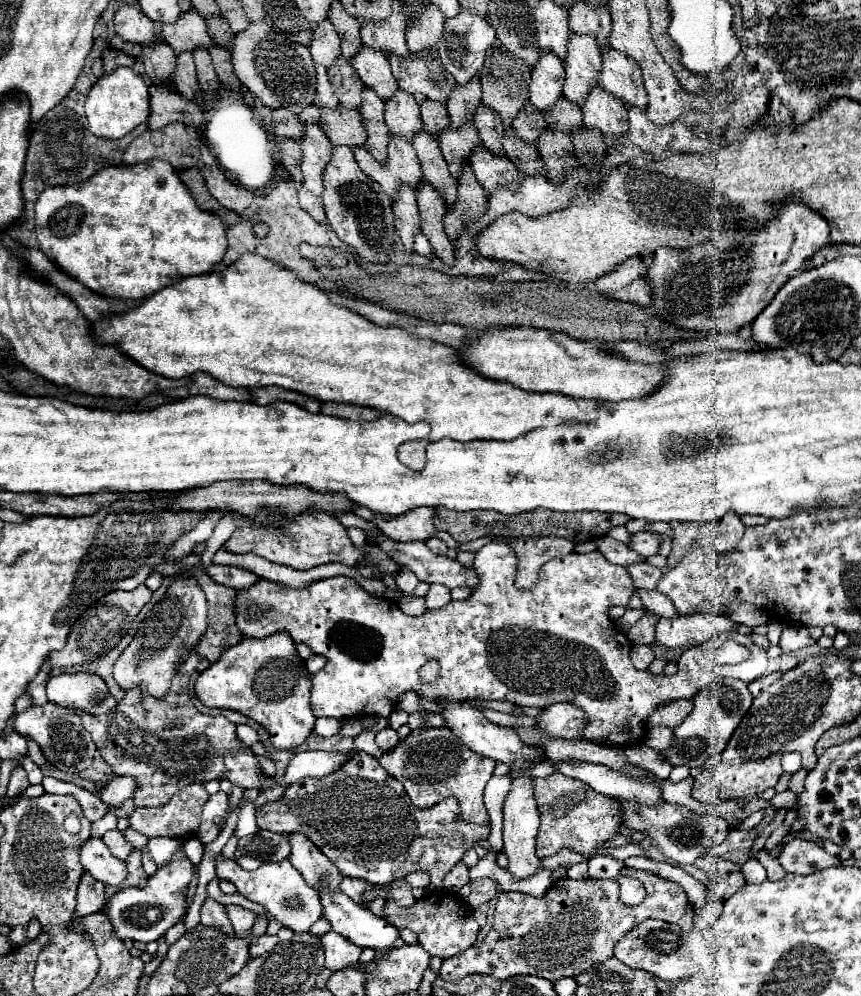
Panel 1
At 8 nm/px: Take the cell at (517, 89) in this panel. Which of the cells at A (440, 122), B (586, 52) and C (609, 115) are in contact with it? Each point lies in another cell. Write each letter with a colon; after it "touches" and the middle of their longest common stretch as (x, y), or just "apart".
A: apart
B: apart
C: apart

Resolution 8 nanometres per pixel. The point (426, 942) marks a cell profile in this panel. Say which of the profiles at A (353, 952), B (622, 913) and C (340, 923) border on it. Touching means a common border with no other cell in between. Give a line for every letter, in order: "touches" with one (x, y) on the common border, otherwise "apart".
A: apart
B: touches (459, 953)
C: touches (391, 923)

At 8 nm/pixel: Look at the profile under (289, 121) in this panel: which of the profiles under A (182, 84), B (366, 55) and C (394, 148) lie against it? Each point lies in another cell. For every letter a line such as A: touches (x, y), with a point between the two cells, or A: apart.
A: apart
B: apart
C: apart

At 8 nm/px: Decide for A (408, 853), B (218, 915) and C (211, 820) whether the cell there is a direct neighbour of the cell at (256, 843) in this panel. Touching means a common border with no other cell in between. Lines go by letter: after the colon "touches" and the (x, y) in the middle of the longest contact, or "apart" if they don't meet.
A: touches (273, 831)
B: apart
C: apart

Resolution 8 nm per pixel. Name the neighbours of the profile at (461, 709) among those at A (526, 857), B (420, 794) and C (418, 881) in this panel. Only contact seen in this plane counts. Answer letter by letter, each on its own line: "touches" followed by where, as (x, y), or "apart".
A: touches (517, 757)
B: touches (468, 746)
C: apart

